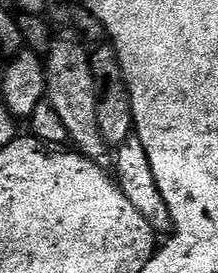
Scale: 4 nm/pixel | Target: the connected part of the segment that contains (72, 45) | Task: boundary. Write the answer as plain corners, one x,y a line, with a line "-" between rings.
56,40
45,55
47,67
45,99
51,104
53,111
57,111
58,117
65,122
65,131
69,131
70,144
90,161
103,163
106,162
106,157
108,160
109,146
101,135
101,127
97,127
97,91
93,67
88,50
78,40
76,41

